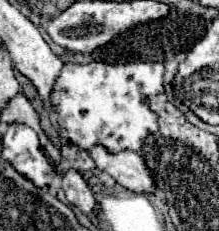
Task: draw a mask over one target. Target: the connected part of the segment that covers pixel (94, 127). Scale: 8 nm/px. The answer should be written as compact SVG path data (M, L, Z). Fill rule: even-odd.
M65 63L49 95L49 103L57 111L61 137L85 151L89 151L93 145L101 145L109 153L119 153L123 149L139 153L145 139L159 129L157 113L151 111L145 99L165 91L163 75L163 63Z

